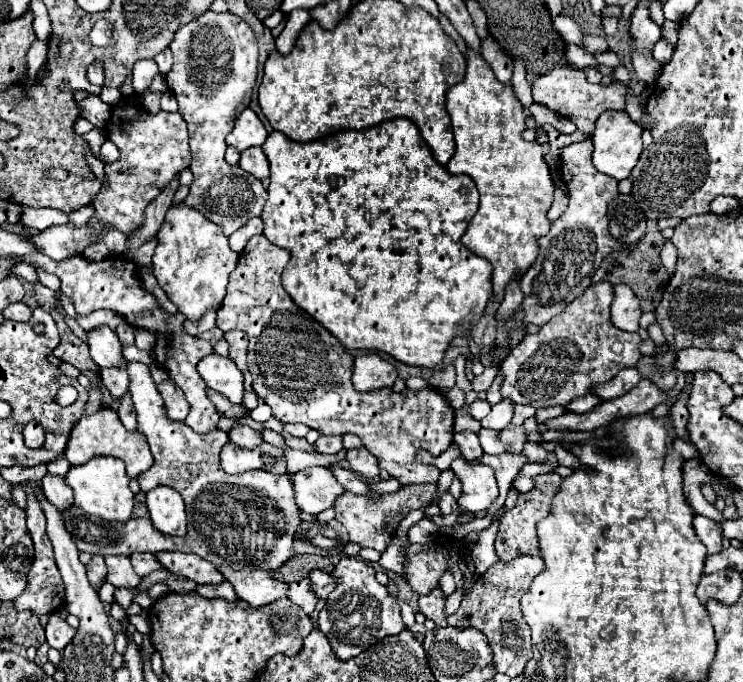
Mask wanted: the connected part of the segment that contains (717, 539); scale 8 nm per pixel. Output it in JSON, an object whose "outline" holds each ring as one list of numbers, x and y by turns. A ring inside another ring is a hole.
{"outline":[[695,515,693,525,695,525,695,533,703,541,703,545,709,549,709,553,719,553,721,551,721,541,723,541,721,527,715,521,711,521,703,515]]}

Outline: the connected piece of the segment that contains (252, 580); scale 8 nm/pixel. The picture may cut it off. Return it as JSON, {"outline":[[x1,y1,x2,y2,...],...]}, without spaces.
{"outline":[[221,565,219,573,235,587,237,597,247,601,251,607,261,607,277,599,285,599,287,585,279,583,265,571,251,571,249,567,241,571,233,571,231,567]]}

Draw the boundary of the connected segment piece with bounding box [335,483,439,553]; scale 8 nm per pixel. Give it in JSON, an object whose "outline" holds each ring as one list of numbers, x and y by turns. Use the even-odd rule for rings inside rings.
{"outline":[[423,483,423,485,407,485,401,487,395,493,387,495,355,495,351,491,345,491,337,501,335,501,335,513,337,521,345,525,349,531,349,537,353,543,359,543,361,547,371,547,375,551,385,551,389,541,395,535,395,529,399,521,413,509,421,509,429,505,435,497,439,495,437,483]]}

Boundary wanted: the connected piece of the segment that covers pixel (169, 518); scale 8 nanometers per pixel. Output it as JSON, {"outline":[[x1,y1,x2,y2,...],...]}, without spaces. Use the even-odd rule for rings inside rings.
{"outline":[[155,487,147,493,145,503,151,515,151,523,159,533,179,537,187,533,185,503,179,493,175,493,169,487]]}

